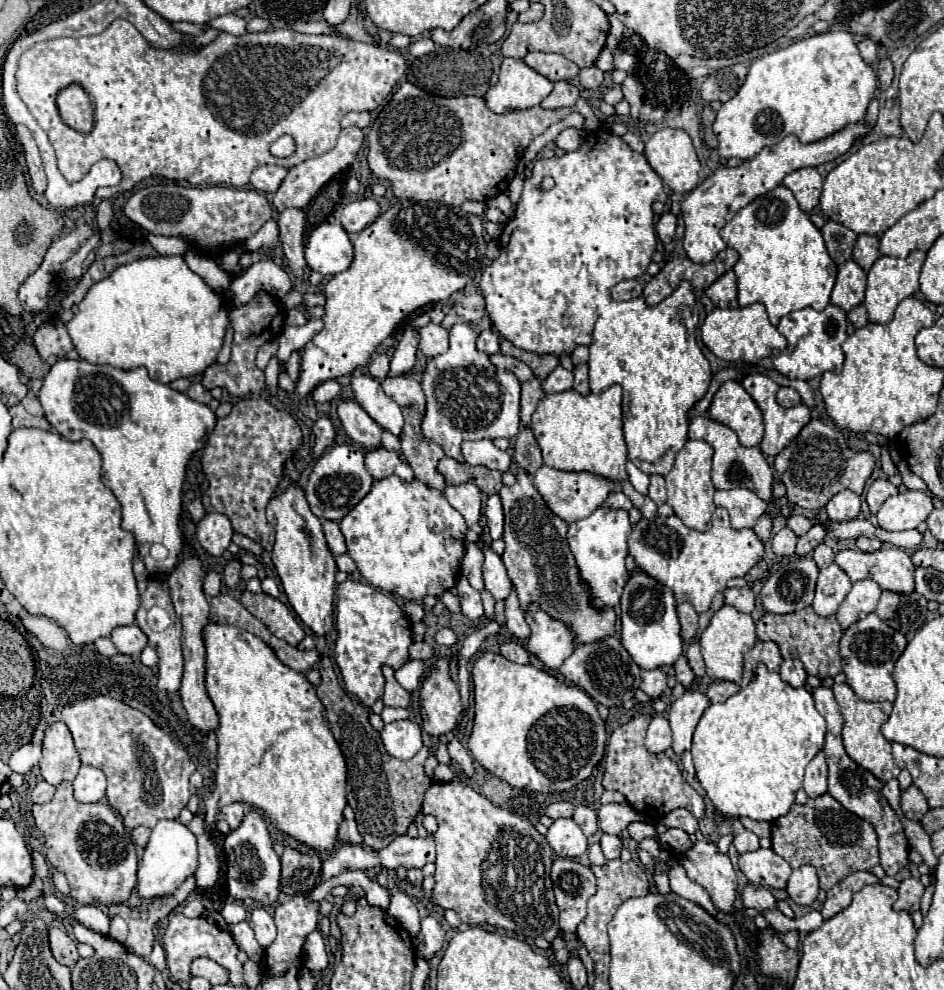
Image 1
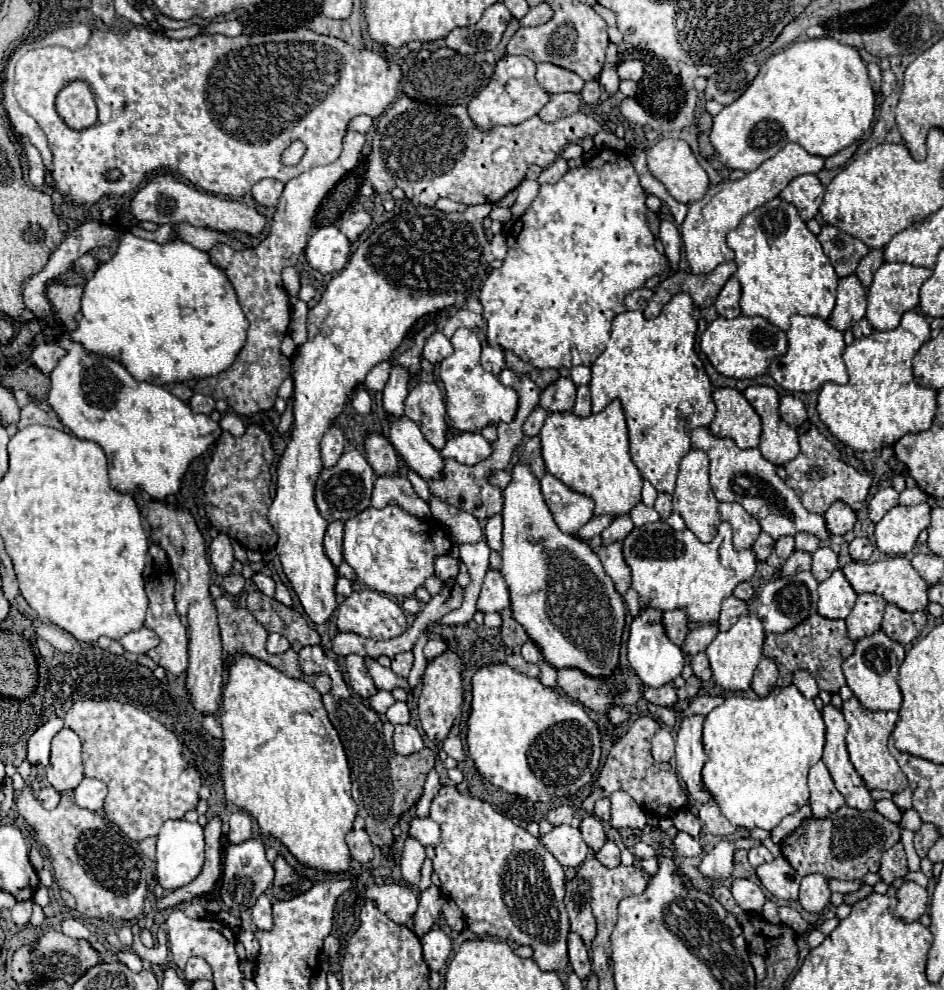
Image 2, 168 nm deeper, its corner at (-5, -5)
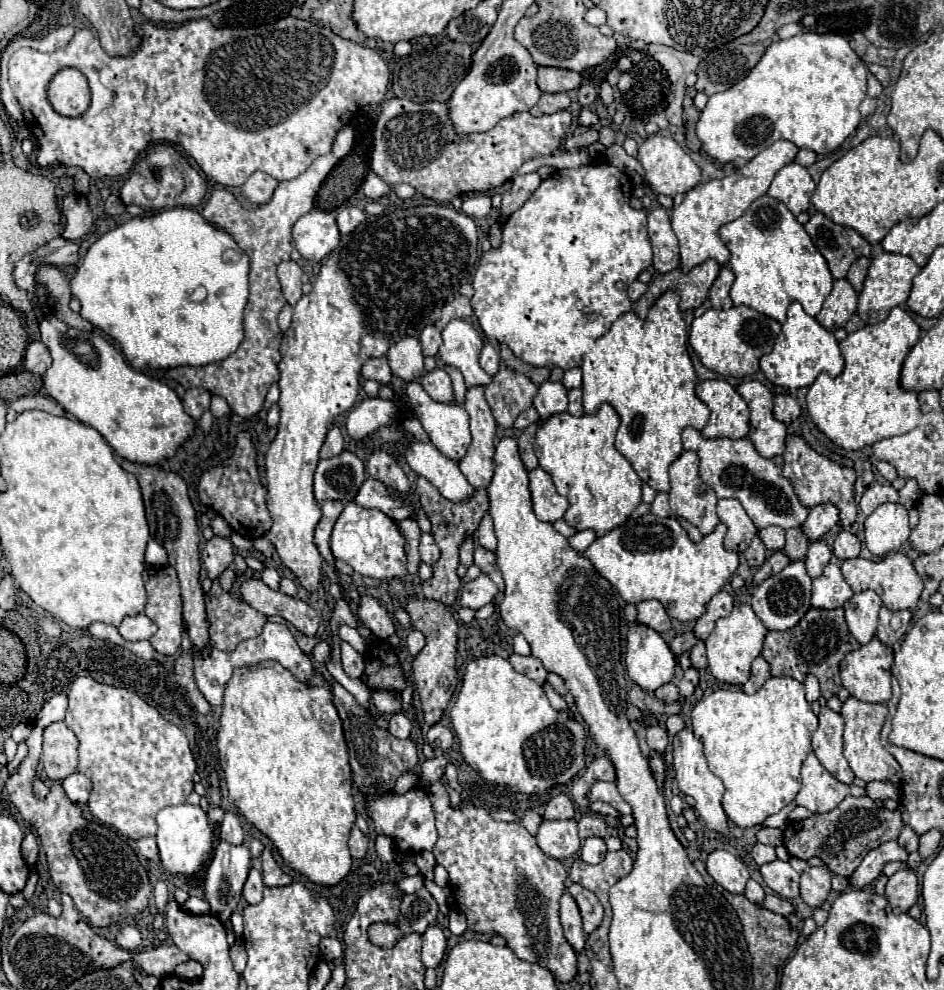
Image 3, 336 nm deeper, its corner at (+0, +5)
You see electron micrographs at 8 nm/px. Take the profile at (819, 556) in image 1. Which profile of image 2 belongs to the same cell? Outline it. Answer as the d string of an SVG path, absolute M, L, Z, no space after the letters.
M824 546L812 554L812 574L818 582L826 580L836 568L838 568L838 556L834 554L832 548Z

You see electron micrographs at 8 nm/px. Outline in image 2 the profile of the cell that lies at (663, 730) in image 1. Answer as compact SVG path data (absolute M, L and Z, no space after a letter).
M662 726L652 738L652 756L656 762L668 762L674 756L674 736L670 728Z

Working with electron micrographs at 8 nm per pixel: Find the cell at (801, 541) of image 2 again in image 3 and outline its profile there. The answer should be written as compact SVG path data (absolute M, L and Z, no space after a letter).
M799 528L787 530L787 544L785 544L785 548L783 548L783 554L787 554L791 562L805 560L807 546L809 546L809 542L807 542L805 534L803 534Z

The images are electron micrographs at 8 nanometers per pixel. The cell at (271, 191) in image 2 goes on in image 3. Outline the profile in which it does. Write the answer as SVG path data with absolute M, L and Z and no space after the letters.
M255 172L253 176L249 176L249 180L243 184L243 194L247 200L251 200L253 204L267 204L277 188L277 180L271 178L265 172Z

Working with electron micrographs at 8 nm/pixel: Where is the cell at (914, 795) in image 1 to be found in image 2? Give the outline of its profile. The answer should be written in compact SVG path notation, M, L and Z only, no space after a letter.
M842 806L822 820L802 820L800 826L782 840L780 848L784 858L800 876L818 872L826 880L862 880L868 872L878 872L882 852L900 840L901 828L908 828L912 832L920 830L920 814L914 808L910 808L902 814L902 820L898 825L877 811L860 812L850 806Z

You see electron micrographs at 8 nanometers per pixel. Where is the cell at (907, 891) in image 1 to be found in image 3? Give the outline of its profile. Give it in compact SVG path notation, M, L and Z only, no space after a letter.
M911 870L895 872L885 886L885 898L895 914L907 912L919 898L919 882L915 874Z

